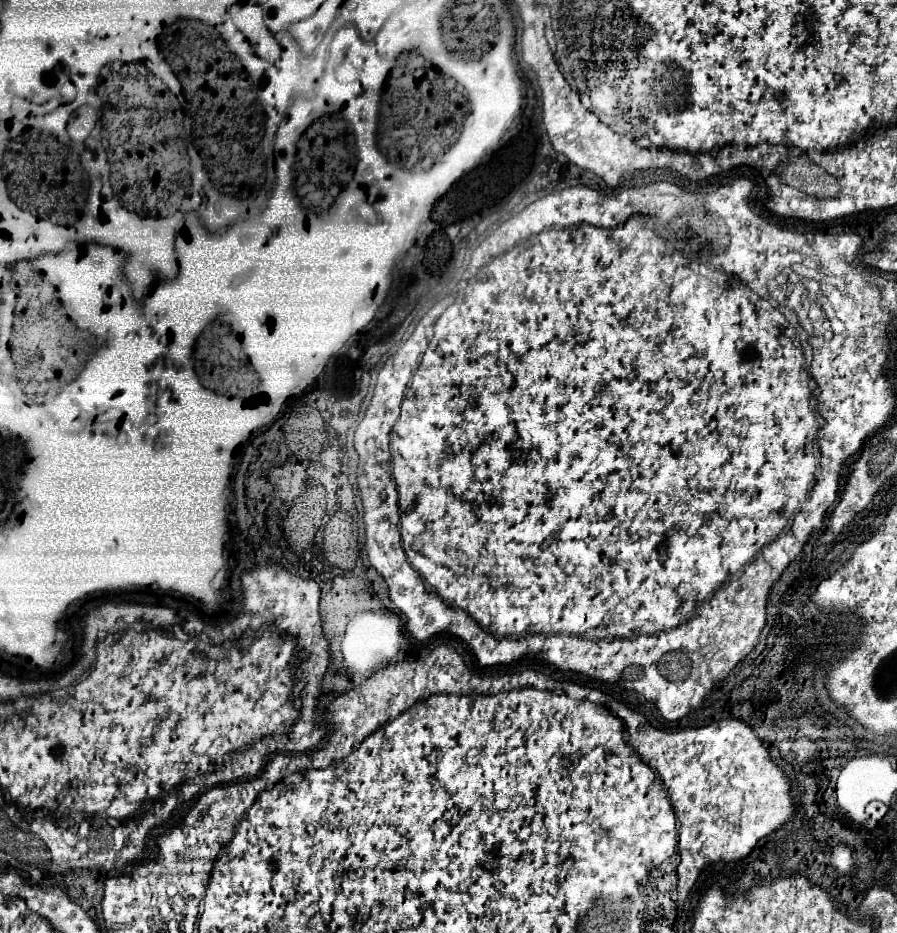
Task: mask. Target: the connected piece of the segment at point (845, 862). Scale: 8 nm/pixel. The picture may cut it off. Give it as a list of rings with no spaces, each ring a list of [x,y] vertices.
[[[837,844],[833,846],[833,866],[841,872],[841,874],[849,874],[851,866],[853,866],[853,856],[851,856],[851,848],[847,844]]]

